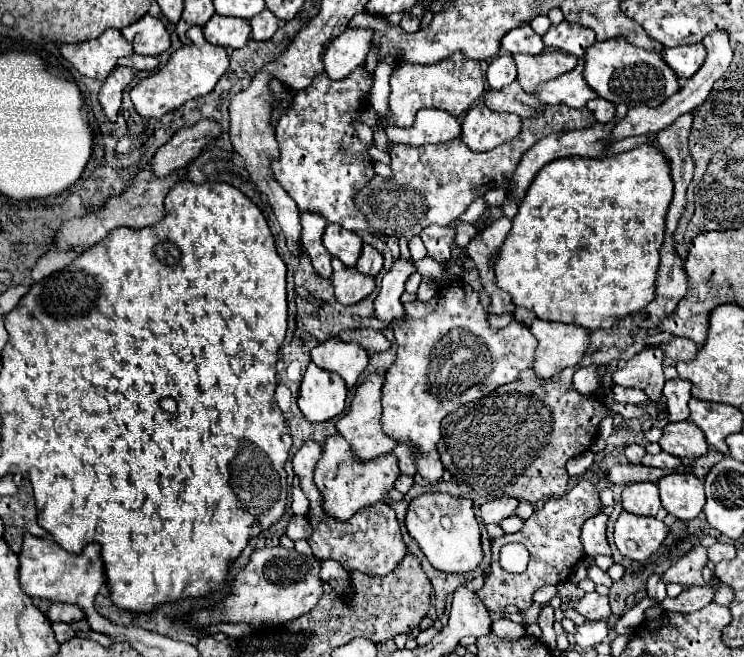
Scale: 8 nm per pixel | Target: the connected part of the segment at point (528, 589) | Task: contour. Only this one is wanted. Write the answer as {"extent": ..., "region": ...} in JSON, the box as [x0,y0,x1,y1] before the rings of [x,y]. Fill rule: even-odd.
{"extent":[475,479,601,613],"region":[[[581,479],[571,491],[561,497],[549,499],[537,509],[521,527],[521,531],[513,535],[501,535],[491,541],[491,571],[485,577],[485,585],[475,591],[483,601],[487,611],[501,613],[507,605],[515,605],[519,611],[527,611],[533,605],[533,593],[545,585],[559,585],[567,581],[575,569],[575,565],[583,559],[581,545],[581,525],[601,511],[601,499],[595,485],[587,479]],[[505,543],[523,543],[531,553],[531,561],[521,575],[511,575],[499,565],[499,551]]]}

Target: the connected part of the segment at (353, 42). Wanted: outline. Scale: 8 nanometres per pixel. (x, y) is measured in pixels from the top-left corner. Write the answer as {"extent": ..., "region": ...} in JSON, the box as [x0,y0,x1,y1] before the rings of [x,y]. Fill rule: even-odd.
{"extent":[323,29,373,79],"region":[[[347,29],[337,35],[323,55],[325,73],[331,79],[345,79],[351,71],[365,63],[365,55],[371,47],[373,29]]]}

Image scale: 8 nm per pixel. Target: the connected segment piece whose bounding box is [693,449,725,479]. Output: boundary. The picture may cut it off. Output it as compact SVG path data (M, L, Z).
M709 449L707 455L703 455L703 457L699 457L699 459L693 461L693 475L699 477L699 479L703 479L703 477L709 473L709 469L711 469L715 463L719 463L723 457L725 457L723 453L719 453L719 451L715 451L715 449Z

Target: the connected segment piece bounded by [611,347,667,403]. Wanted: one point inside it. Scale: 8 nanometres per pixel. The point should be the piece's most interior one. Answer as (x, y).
(645, 370)

